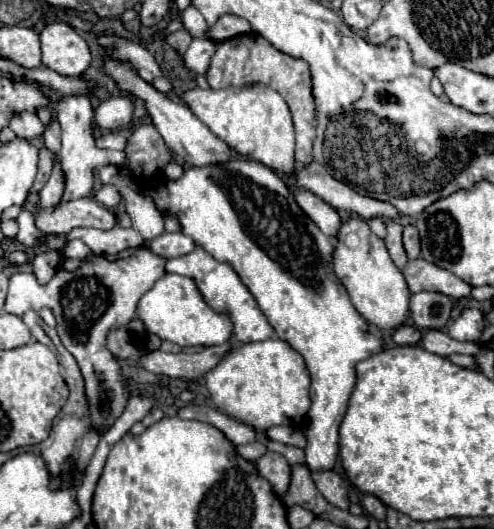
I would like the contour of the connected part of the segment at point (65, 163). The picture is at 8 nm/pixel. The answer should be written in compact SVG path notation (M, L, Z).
M72 95L72 97L58 101L56 113L58 113L60 127L62 127L62 169L66 173L66 191L64 191L62 201L88 197L88 193L92 191L92 185L94 185L92 171L102 165L118 165L120 161L126 167L126 155L124 155L124 151L110 153L108 149L96 149L94 137L92 137L94 109L92 109L88 95Z

